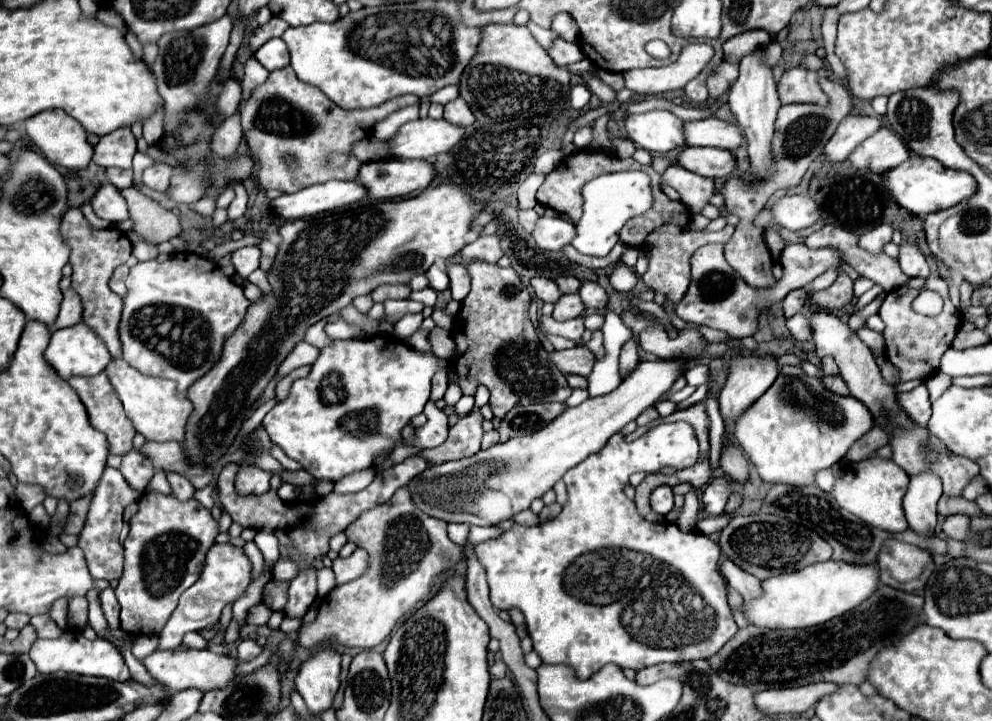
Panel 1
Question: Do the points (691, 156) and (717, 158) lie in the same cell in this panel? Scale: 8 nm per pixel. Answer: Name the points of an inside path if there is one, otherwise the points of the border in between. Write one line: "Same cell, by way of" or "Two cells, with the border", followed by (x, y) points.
Same cell, by way of (704, 155)

